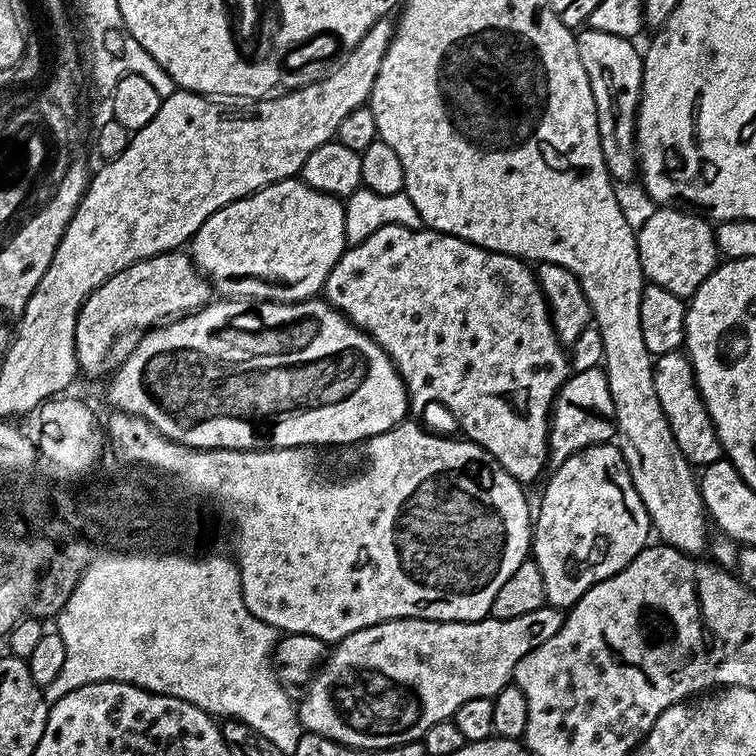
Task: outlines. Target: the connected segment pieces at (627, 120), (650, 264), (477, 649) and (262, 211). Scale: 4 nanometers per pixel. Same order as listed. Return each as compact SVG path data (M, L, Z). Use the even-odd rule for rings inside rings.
M591 26L575 33L578 46L578 58L582 58L582 67L586 70L586 78L590 78L590 90L594 94L594 106L598 114L598 134L602 142L602 154L608 167L608 175L613 181L628 180L638 172L636 159L636 111L640 105L642 90L642 70L644 57L641 49L635 48L633 41L627 36L606 34L606 30L598 30Z
M660 206L652 211L656 212L650 213L636 232L638 258L644 279L648 284L662 286L662 290L670 290L670 294L691 298L721 259L720 251L716 249L713 225L691 210Z
M545 606L505 620L450 622L401 618L366 626L335 641L336 649L327 653L319 672L303 693L304 701L299 701L300 727L351 748L393 748L423 741L426 730L434 722L453 719L462 702L498 695L515 677L518 662L538 650L542 642L550 642L564 625L564 618L561 609Z
M299 178L279 180L210 214L190 241L190 255L200 275L221 297L273 300L293 304L313 299L323 289L330 270L344 253L344 206L339 196L314 190Z

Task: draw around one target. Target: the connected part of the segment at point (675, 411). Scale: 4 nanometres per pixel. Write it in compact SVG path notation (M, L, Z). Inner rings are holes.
M677 350L655 357L652 373L654 374L654 390L658 390L658 402L662 402L662 410L670 422L674 438L688 463L693 466L703 466L721 460L720 439L714 422L706 410L704 400L695 386L692 364L688 361L687 355Z

